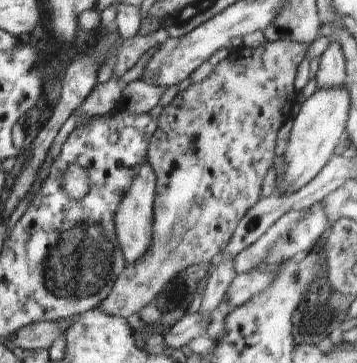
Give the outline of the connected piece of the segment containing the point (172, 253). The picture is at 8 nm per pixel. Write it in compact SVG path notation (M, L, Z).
M277 40L274 42L265 41L257 48L245 47L241 43L233 45L229 48L229 54L217 65L213 66L208 77L205 77L201 82L191 84L187 89L182 90L176 94L173 100L164 107L157 119L157 125L154 134L147 142L146 160L151 164L153 171L157 178L156 196L153 206L153 225L152 225L152 240L147 251L132 264L125 264L121 273L116 277L115 283L112 285L109 295L100 303L100 310L105 313L127 318L133 313L137 313L141 308L145 308L148 303L156 299L158 293L169 283L178 273L181 273L186 267L193 264L209 264L218 255L218 253L229 243L232 239L232 233L235 231L236 223L243 217L244 213L250 207L253 207L259 194L261 193L261 184L267 169L272 167L273 153L275 149L275 139L279 129L286 123L289 118L288 110L290 104L296 95L293 81L299 63L305 59L307 49L309 49L307 42L296 42L287 40Z

